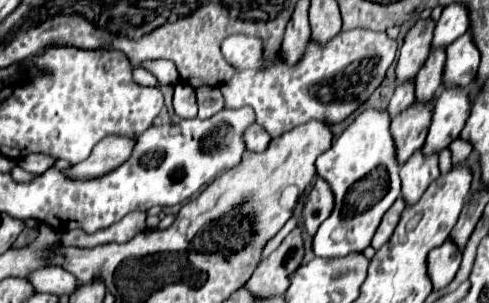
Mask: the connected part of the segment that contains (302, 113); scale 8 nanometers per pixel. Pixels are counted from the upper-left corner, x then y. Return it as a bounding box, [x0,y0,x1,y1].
[220,29,396,137]

